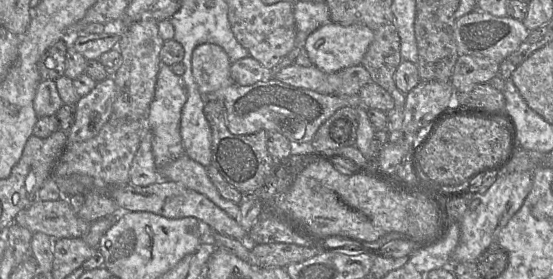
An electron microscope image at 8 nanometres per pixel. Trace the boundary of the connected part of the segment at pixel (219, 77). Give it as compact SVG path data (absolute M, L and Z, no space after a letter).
M216 44L198 45L191 56L192 73L199 92L205 96L234 84L227 53Z

